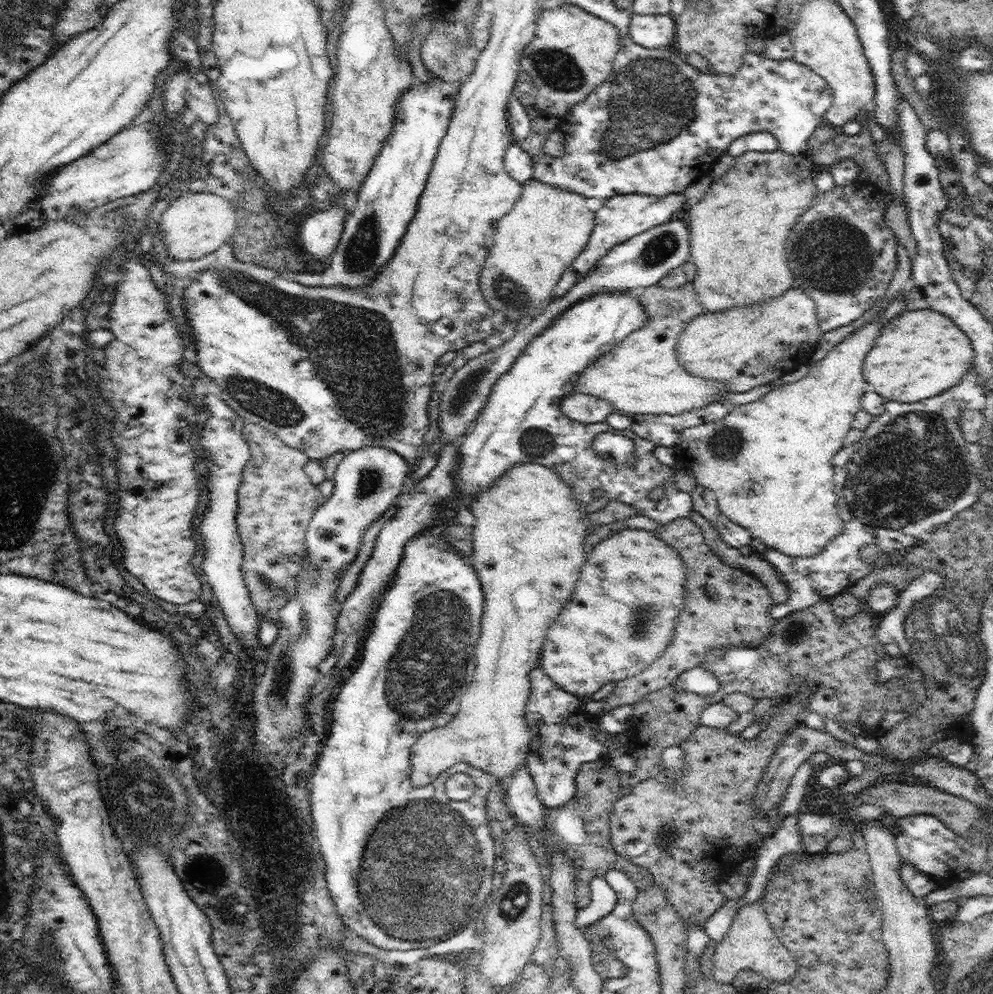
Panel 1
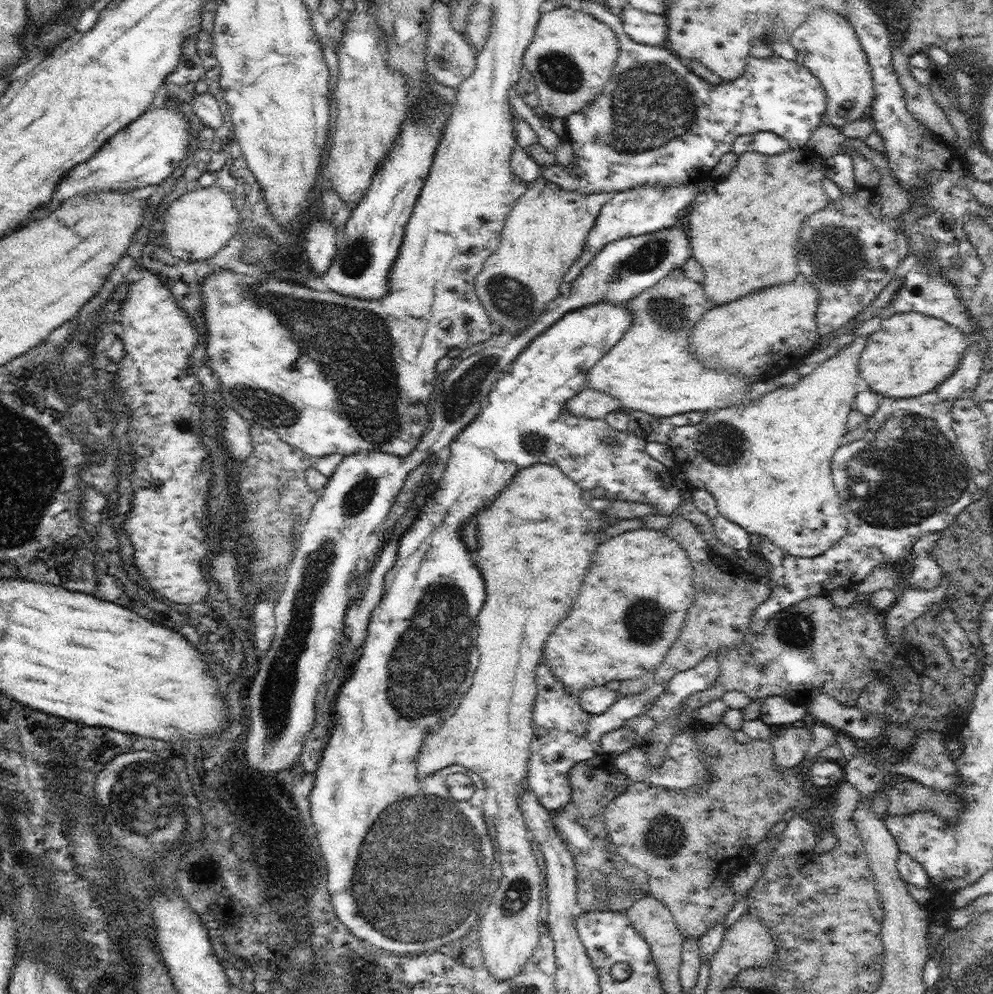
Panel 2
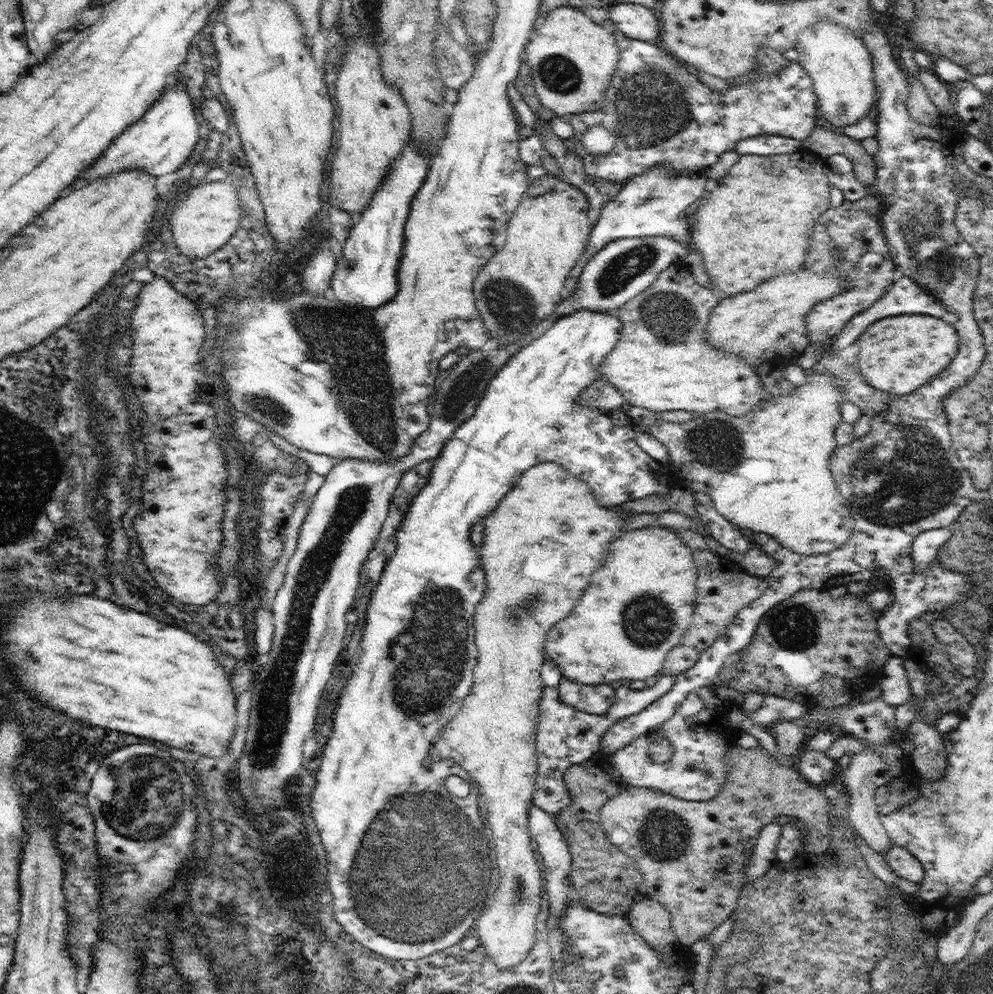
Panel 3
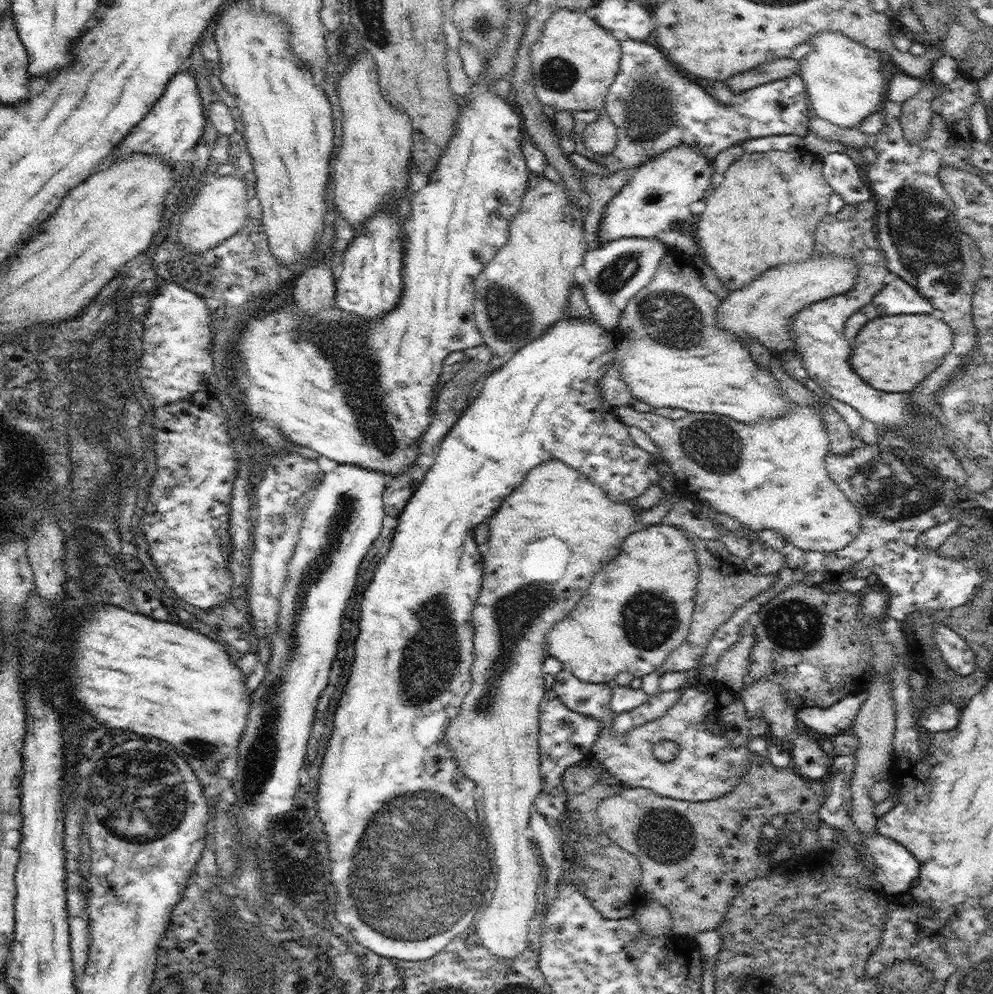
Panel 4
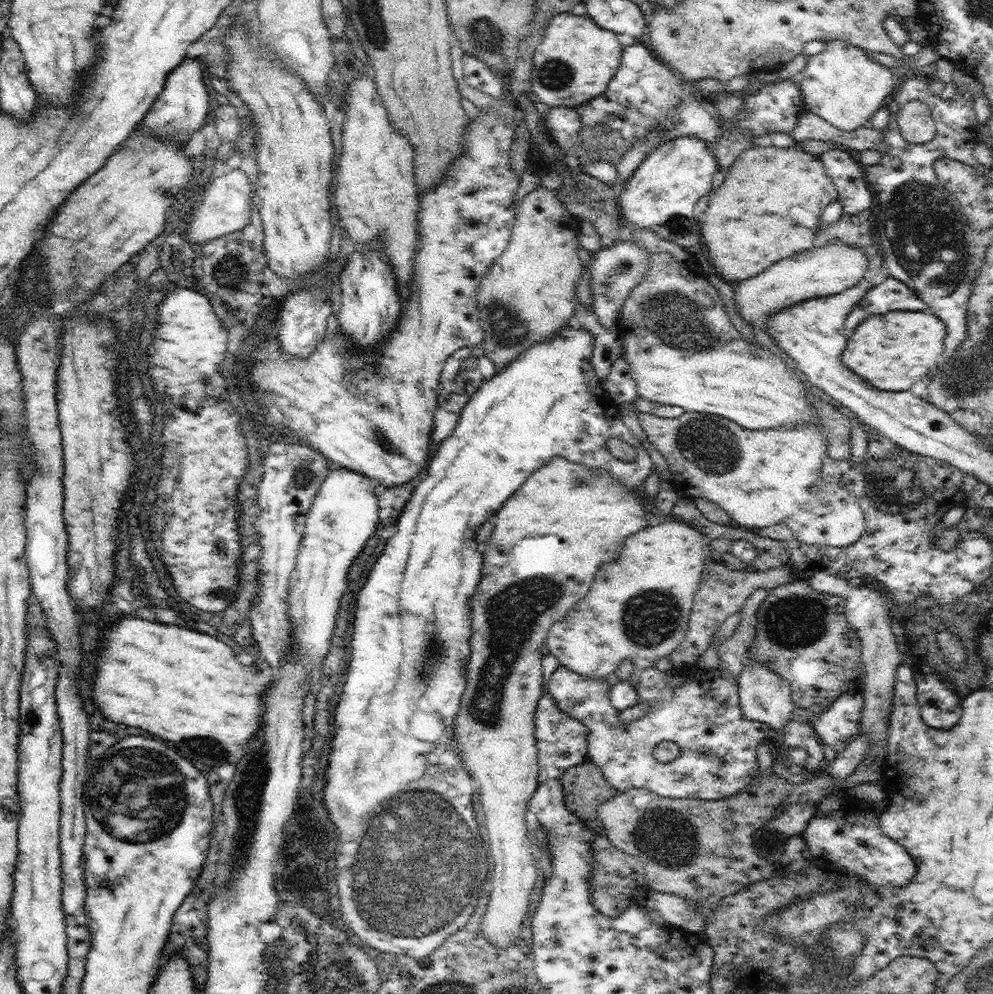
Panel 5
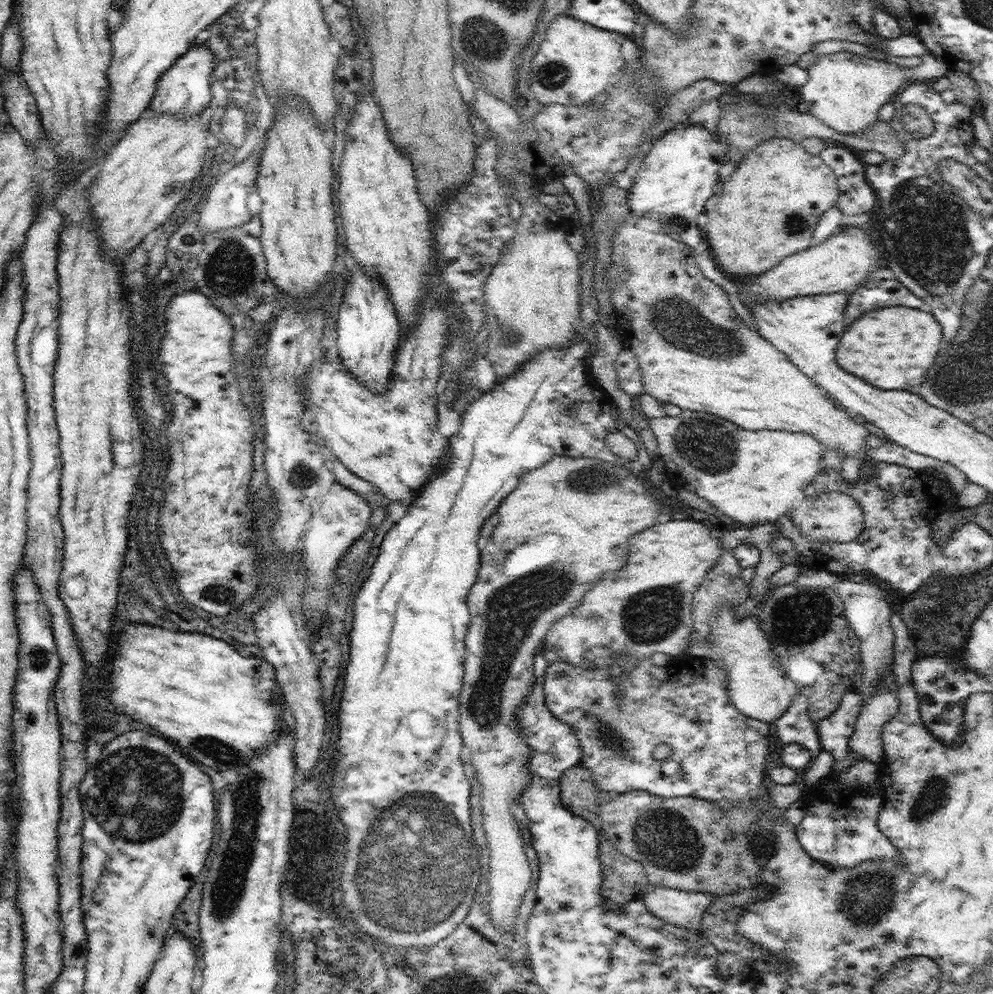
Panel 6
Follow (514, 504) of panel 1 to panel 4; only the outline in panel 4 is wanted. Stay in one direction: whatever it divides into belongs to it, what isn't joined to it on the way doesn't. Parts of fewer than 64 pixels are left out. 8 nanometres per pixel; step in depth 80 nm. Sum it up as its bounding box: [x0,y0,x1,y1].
[442,459,640,960]

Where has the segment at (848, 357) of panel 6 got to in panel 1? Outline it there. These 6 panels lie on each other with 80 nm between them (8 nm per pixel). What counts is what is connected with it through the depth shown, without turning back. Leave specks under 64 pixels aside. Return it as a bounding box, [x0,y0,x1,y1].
[863,309,973,404]

